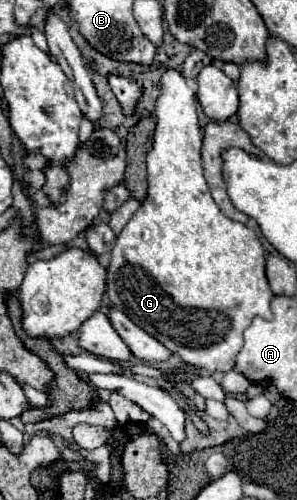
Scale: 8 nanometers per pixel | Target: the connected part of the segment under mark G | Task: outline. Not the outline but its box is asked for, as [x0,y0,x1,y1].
[106,70,274,372]

